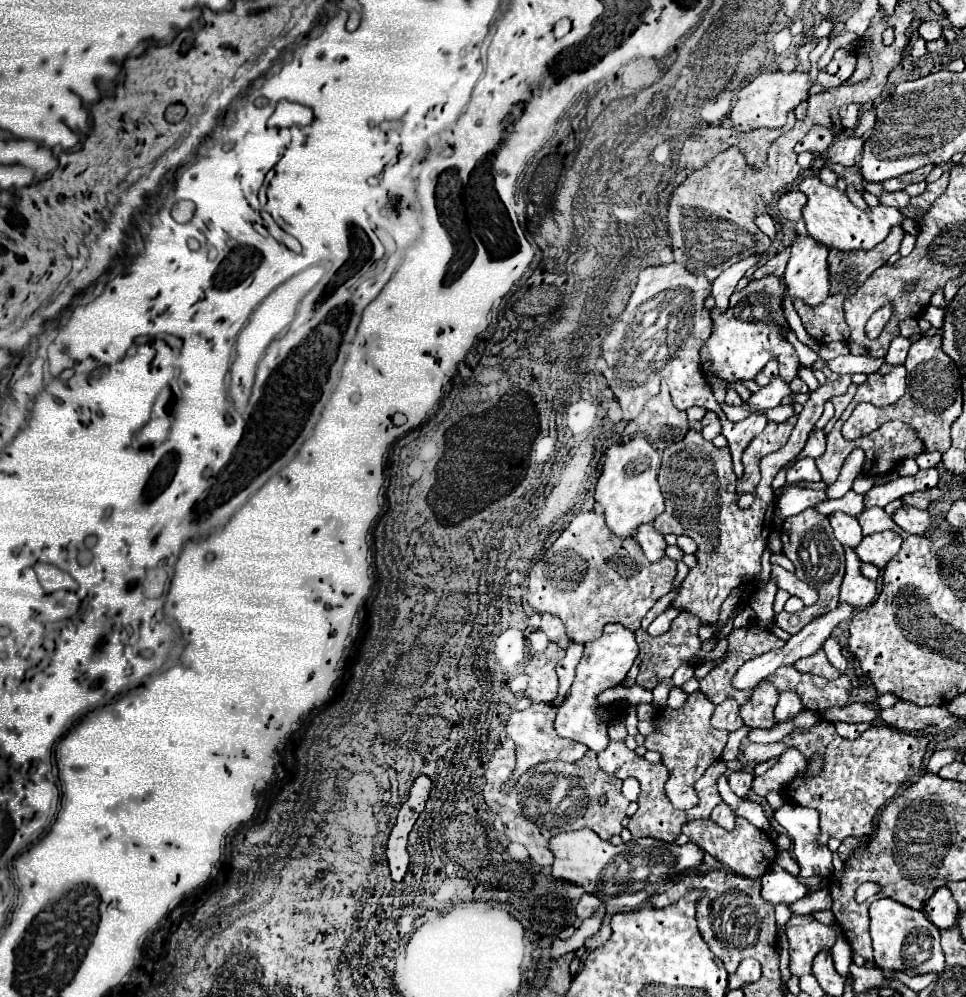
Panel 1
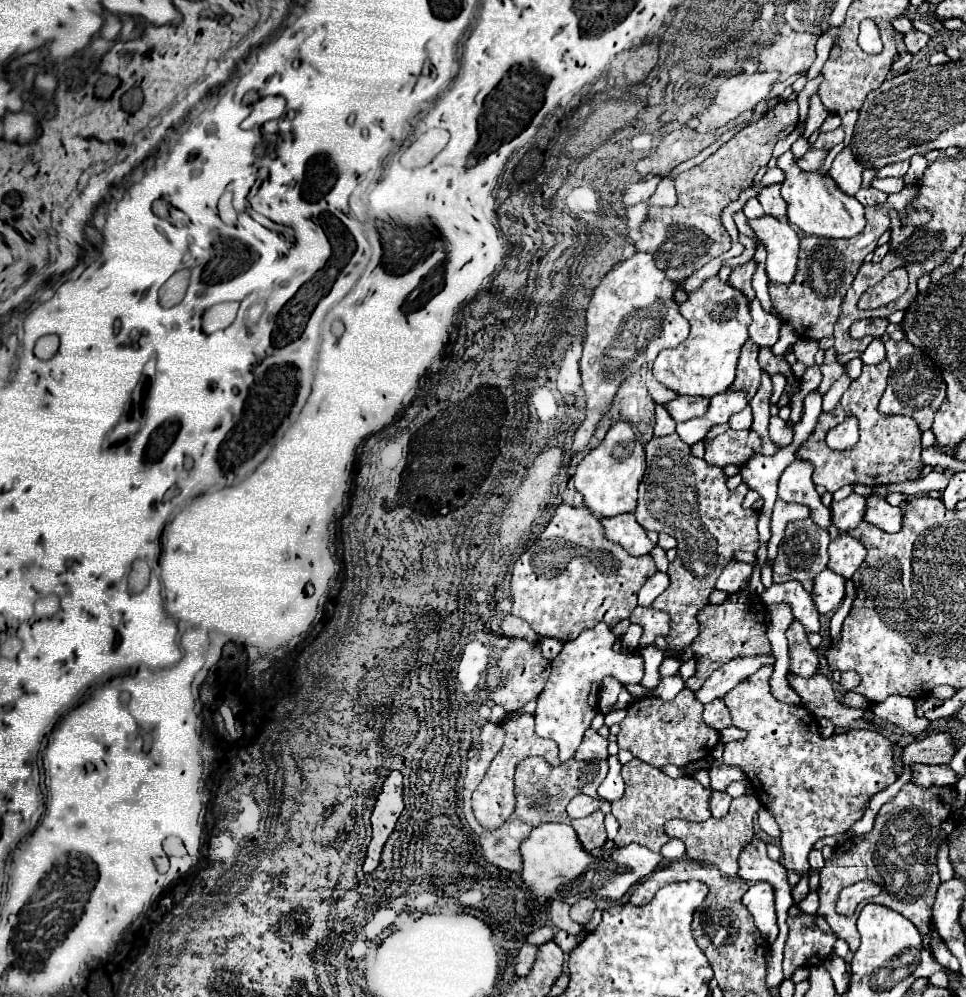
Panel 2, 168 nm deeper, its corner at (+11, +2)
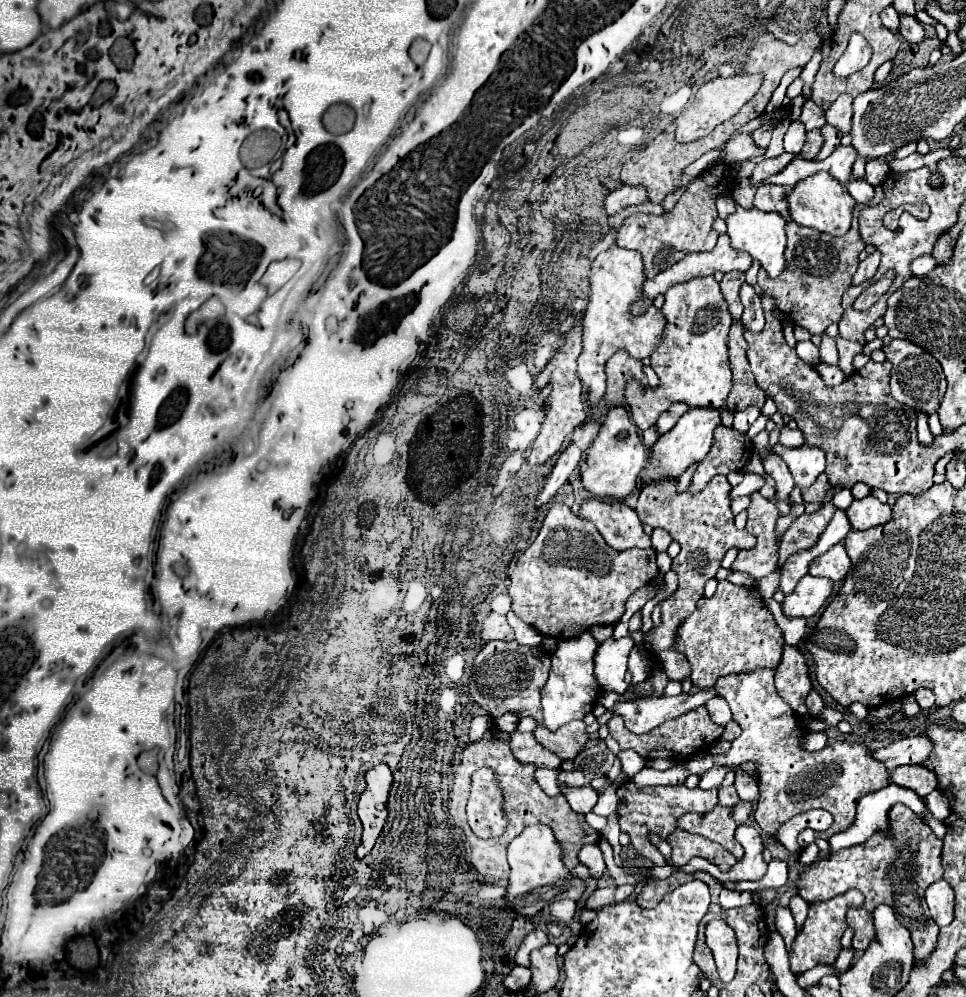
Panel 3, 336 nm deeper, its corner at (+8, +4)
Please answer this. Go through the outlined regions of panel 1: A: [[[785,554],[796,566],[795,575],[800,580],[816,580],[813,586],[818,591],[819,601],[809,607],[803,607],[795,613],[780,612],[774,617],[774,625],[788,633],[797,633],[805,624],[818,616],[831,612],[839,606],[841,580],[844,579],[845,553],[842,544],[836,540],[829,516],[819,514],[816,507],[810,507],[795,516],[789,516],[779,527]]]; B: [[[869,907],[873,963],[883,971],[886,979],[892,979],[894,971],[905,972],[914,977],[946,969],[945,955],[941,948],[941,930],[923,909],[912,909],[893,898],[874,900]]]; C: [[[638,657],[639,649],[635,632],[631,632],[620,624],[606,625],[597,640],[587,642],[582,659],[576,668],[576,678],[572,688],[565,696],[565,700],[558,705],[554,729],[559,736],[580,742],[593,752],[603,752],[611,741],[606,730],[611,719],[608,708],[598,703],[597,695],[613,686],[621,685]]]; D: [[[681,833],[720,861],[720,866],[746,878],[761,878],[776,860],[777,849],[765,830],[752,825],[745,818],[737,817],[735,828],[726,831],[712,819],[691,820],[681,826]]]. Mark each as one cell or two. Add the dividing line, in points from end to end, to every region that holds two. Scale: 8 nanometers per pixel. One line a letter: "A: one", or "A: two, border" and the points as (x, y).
A: one
B: one
C: one
D: one

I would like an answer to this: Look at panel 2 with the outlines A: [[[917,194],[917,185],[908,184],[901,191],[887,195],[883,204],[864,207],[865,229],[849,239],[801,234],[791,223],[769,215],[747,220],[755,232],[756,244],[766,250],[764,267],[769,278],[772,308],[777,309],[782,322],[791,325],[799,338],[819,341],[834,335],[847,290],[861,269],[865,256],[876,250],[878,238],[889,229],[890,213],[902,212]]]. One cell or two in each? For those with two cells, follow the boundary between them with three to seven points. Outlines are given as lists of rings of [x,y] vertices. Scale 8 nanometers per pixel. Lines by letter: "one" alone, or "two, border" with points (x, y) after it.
A: two, border (802, 234), (799, 241), (795, 275), (792, 280), (787, 284), (769, 281)

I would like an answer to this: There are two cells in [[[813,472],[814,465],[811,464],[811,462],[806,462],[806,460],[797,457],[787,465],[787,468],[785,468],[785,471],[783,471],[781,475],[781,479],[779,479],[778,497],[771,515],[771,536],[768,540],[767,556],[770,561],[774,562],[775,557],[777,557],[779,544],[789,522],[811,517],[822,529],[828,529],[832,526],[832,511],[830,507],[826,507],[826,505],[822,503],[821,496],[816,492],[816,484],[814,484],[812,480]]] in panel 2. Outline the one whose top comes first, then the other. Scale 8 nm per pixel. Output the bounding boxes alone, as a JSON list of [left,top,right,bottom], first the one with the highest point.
[[778,458,832,529],[768,497,810,561]]

